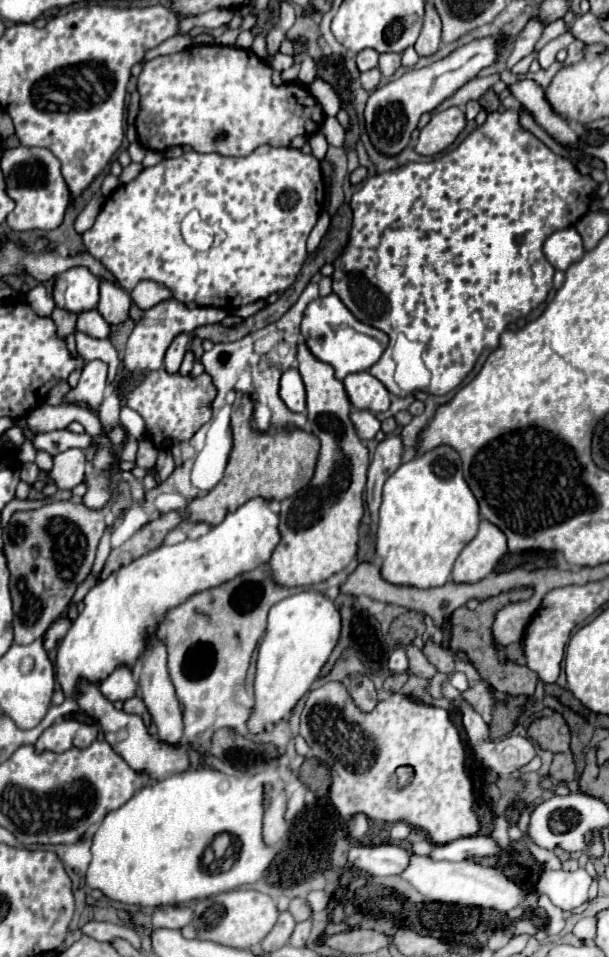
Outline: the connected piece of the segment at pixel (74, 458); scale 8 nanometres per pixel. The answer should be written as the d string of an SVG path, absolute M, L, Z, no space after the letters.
M70 448L66 452L60 452L52 458L52 468L46 472L48 478L56 484L60 490L72 490L84 480L86 472L86 458L80 448Z

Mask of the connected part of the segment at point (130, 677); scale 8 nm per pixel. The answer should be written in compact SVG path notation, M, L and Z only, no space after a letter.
M118 666L104 682L100 682L100 692L110 702L130 700L136 696L136 690L138 690L138 682L130 666Z

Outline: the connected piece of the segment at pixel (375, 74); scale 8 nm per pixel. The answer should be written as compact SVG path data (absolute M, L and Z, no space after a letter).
M372 68L372 70L368 70L368 72L362 72L362 74L360 74L360 84L362 84L362 88L364 88L364 90L372 92L372 90L376 90L376 88L378 88L380 78L382 78L380 70L378 70L378 68Z

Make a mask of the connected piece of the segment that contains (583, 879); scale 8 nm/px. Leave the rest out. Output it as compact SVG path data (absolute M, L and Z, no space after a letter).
M578 868L576 872L546 870L540 876L538 888L542 894L546 894L552 900L554 906L568 912L582 906L588 900L590 884L592 878L584 868Z

